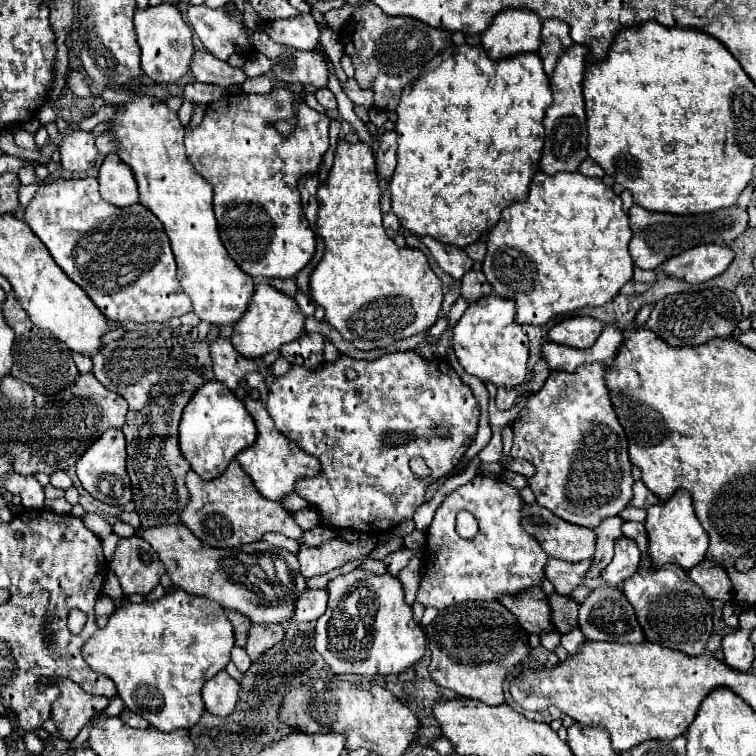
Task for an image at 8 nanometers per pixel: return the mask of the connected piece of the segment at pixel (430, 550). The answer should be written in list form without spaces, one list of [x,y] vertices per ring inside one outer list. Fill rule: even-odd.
[[[476,476],[468,484],[450,492],[440,508],[434,514],[432,524],[426,530],[426,548],[422,554],[424,574],[420,578],[416,602],[424,608],[448,608],[466,600],[500,600],[502,596],[518,596],[534,586],[540,586],[546,580],[544,566],[548,562],[548,554],[540,546],[540,542],[522,528],[522,508],[524,500],[520,498],[520,490],[500,480],[498,476]],[[460,510],[468,510],[478,520],[478,534],[474,540],[464,540],[456,534],[456,514]]]

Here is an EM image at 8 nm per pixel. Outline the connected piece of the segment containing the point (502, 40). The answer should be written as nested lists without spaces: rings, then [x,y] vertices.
[[[502,10],[502,14],[494,16],[494,22],[482,34],[482,48],[492,60],[502,60],[516,56],[520,52],[538,52],[540,48],[540,28],[542,22],[530,10]]]

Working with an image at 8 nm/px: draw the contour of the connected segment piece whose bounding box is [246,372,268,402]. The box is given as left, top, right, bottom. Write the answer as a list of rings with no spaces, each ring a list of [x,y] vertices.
[[[260,372],[248,374],[248,376],[246,376],[246,384],[248,384],[248,386],[252,386],[252,388],[258,388],[258,392],[260,392],[260,402],[266,402],[268,386],[266,386],[266,382],[264,382],[264,378],[262,378],[262,374],[260,374]]]

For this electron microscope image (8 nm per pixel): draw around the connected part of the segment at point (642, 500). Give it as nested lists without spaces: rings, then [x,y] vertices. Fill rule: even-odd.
[[[634,482],[634,498],[632,498],[632,506],[636,506],[636,508],[650,508],[650,506],[654,506],[654,504],[658,504],[658,502],[662,502],[658,496],[654,496],[646,486],[644,486],[644,482]]]

